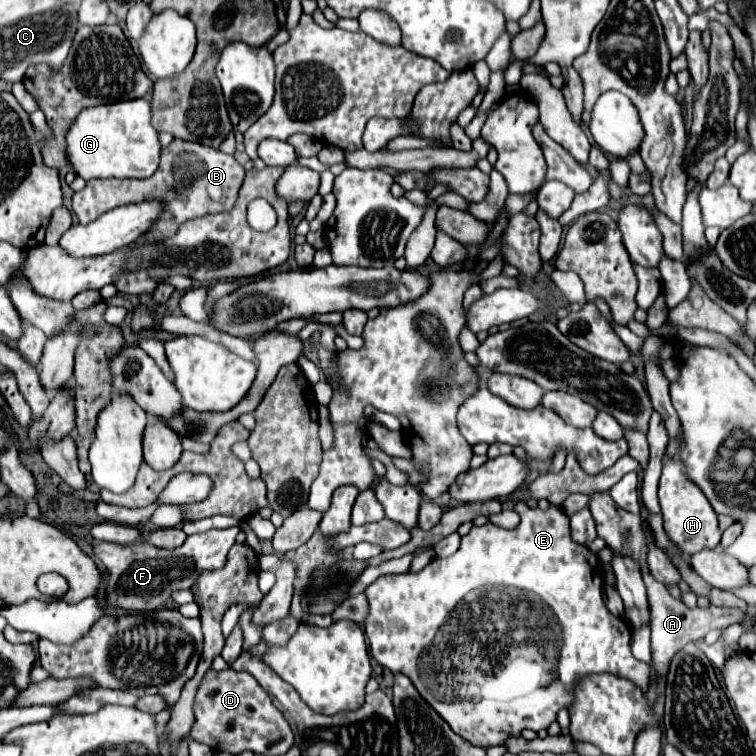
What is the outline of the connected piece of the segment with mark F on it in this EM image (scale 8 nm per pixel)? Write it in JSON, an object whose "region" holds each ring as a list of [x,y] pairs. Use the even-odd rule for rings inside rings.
{"region":[[[230,527],[230,529],[212,529],[200,535],[190,535],[182,547],[172,551],[148,545],[144,541],[132,545],[116,545],[104,541],[98,543],[94,547],[94,553],[110,573],[110,579],[106,583],[108,607],[122,609],[122,611],[140,611],[140,613],[164,609],[172,591],[190,589],[196,577],[204,569],[224,567],[226,555],[230,547],[236,543],[238,533],[240,527]]]}

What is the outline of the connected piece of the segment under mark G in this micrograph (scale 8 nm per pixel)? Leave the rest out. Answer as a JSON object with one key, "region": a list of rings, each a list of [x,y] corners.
{"region":[[[148,97],[86,107],[78,113],[66,133],[68,167],[82,179],[146,179],[158,169],[160,143],[158,131],[152,127],[152,107]]]}

